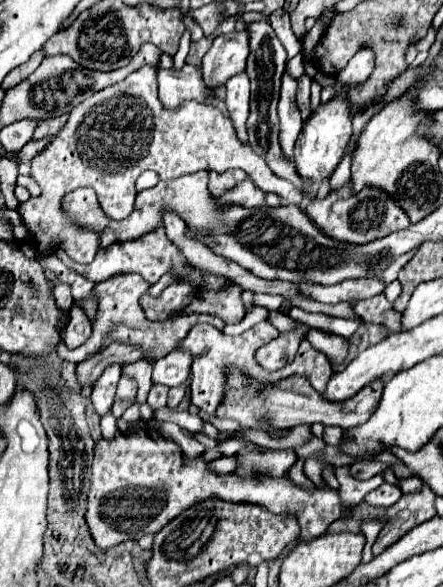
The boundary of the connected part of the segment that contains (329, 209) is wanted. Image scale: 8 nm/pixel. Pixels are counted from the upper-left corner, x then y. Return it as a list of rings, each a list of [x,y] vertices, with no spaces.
[[[351,185],[329,193],[323,201],[313,199],[309,207],[305,209],[309,219],[313,219],[313,225],[321,229],[331,239],[337,239],[341,243],[371,243],[373,239],[381,239],[385,235],[391,235],[393,231],[401,231],[409,227],[409,217],[403,213],[403,209],[393,203],[393,199],[377,189],[363,189],[359,195],[353,195]]]

